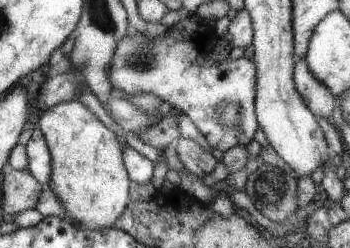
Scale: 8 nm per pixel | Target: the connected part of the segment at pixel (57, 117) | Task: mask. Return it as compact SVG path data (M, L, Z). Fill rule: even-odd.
M78 100L41 111L34 124L45 135L52 154L53 175L48 187L64 207L65 219L84 231L114 228L114 221L125 212L130 201L129 173L124 169L122 145L114 131Z

